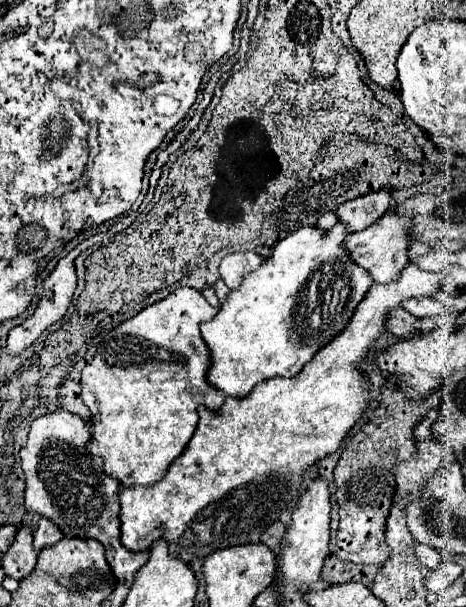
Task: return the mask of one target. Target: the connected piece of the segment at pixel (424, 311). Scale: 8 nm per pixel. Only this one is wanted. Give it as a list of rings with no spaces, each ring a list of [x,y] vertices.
[[[410,298],[410,300],[404,300],[402,308],[408,310],[416,318],[434,318],[434,316],[444,314],[444,310],[446,310],[440,302],[430,300],[430,298]]]

